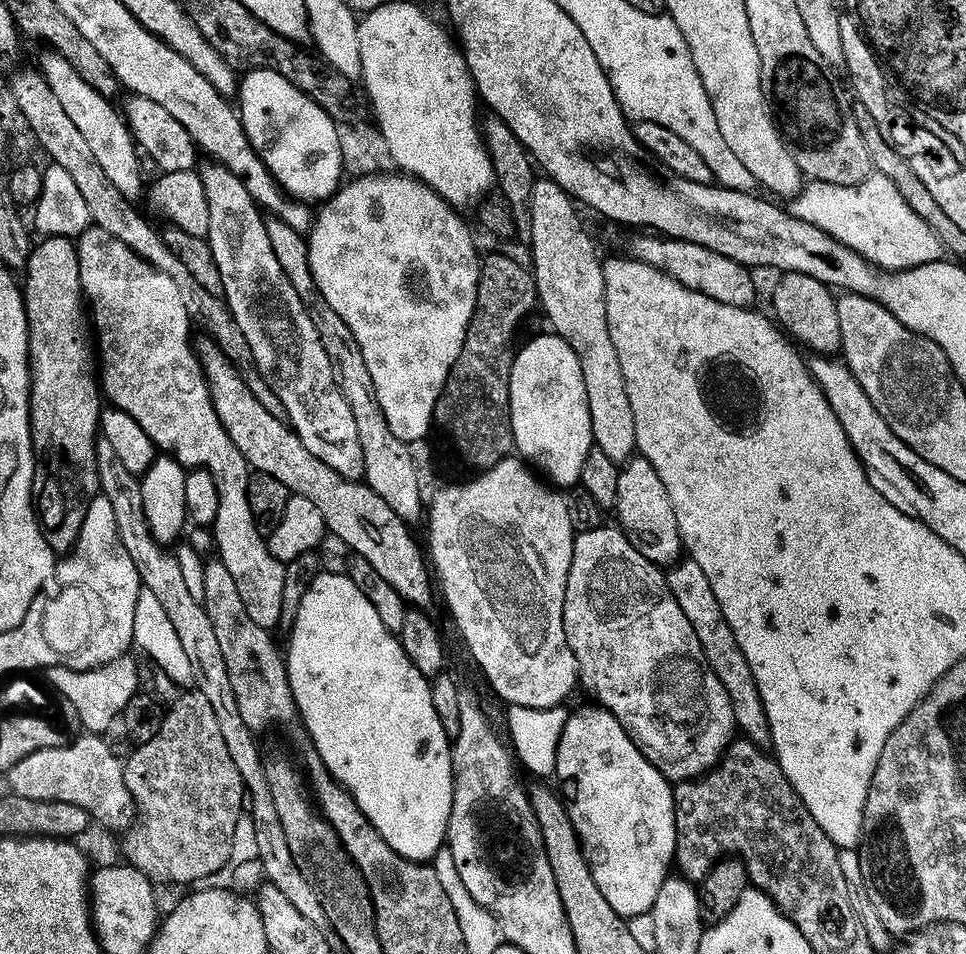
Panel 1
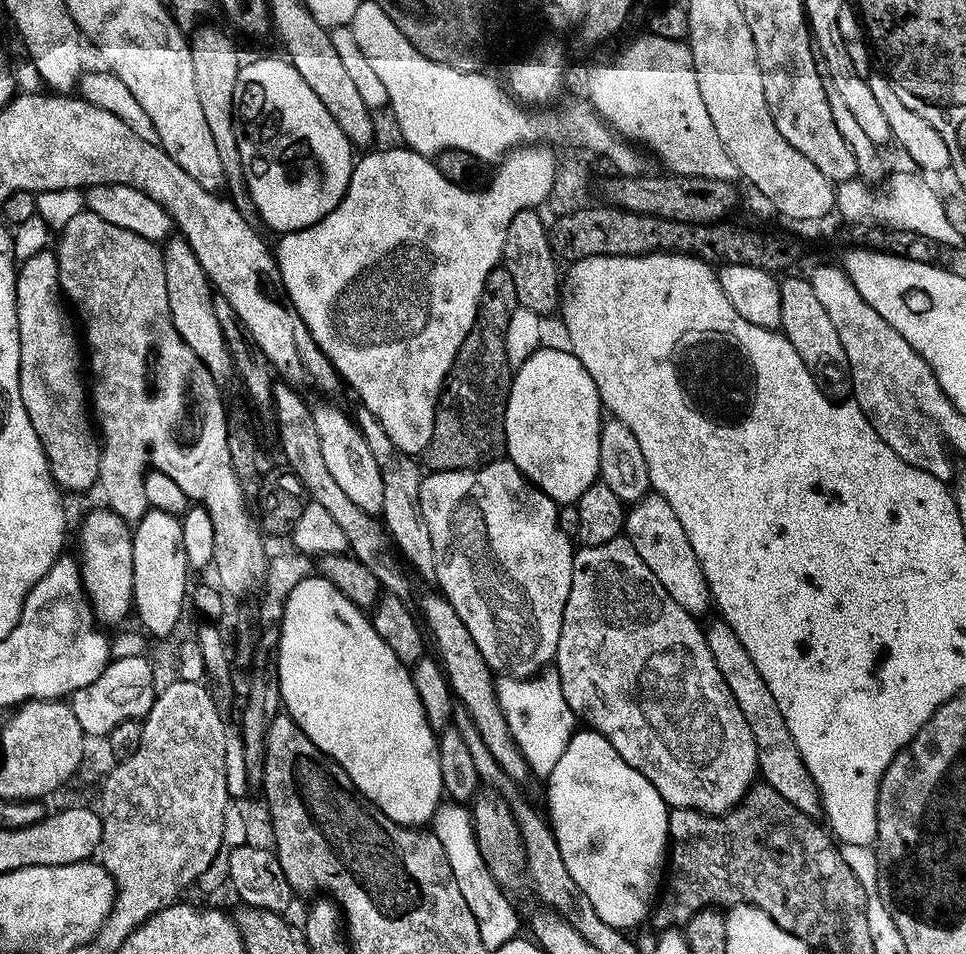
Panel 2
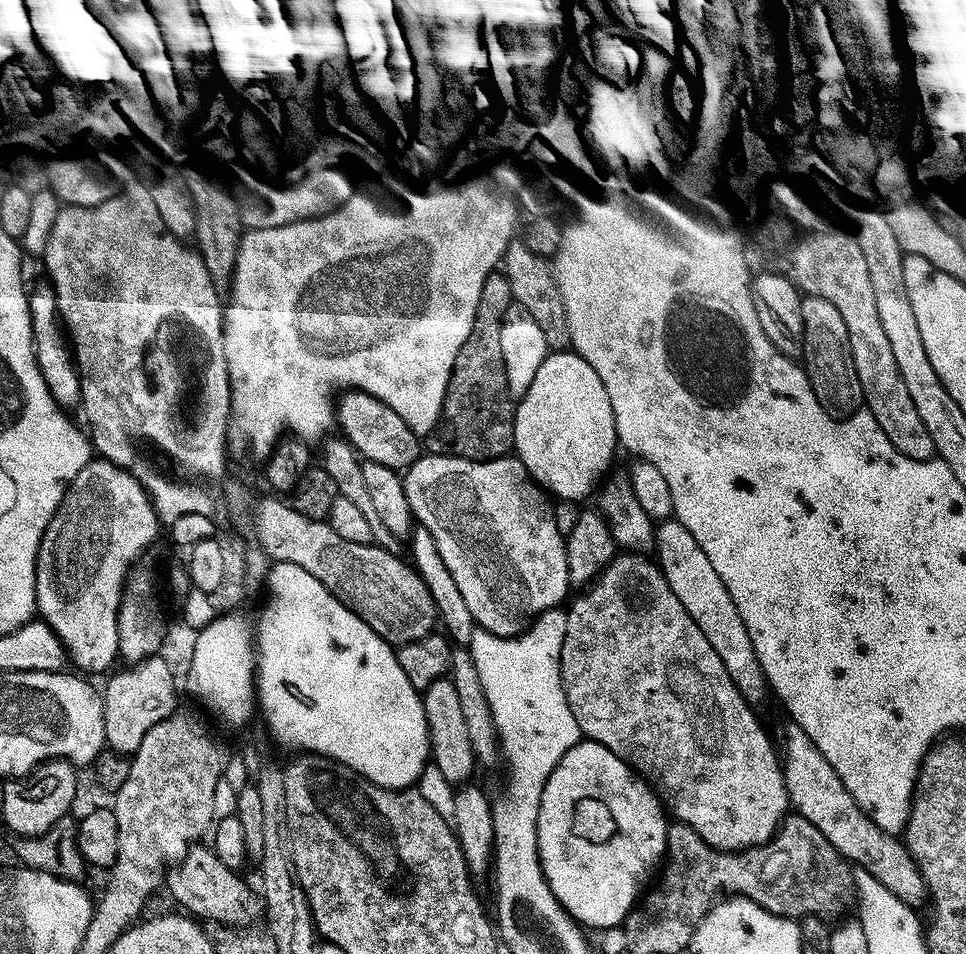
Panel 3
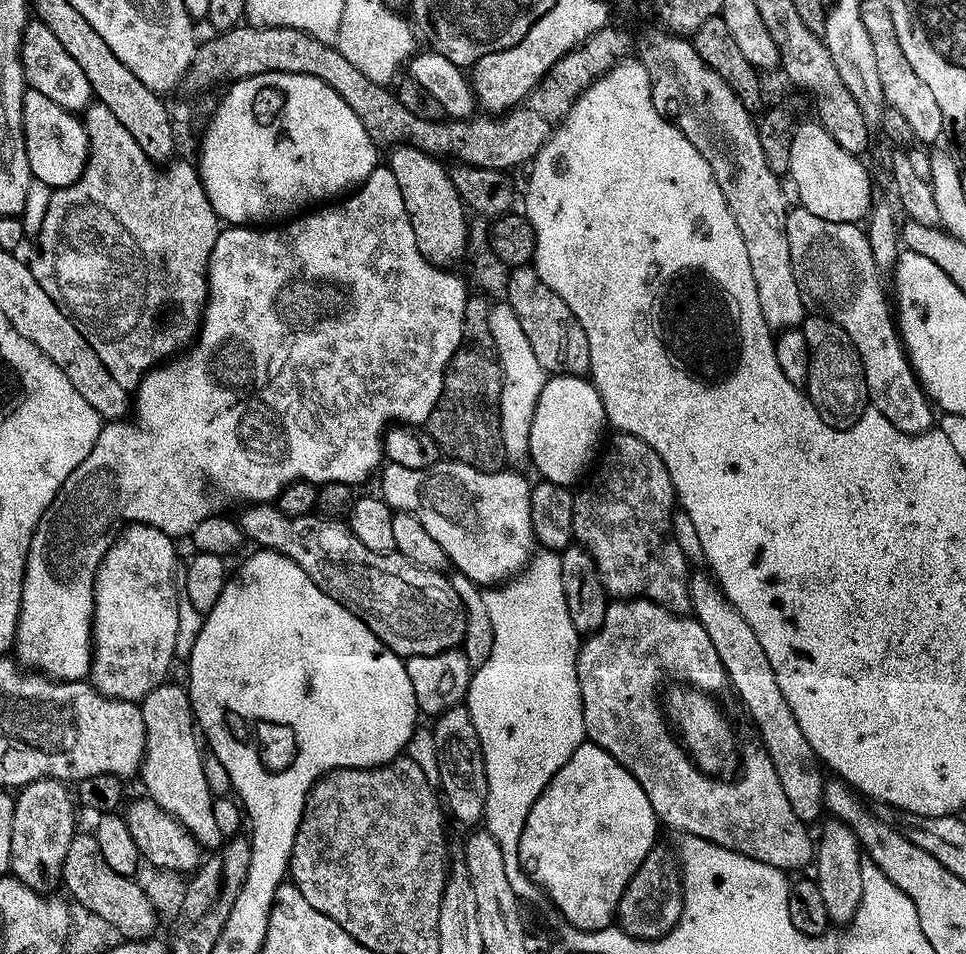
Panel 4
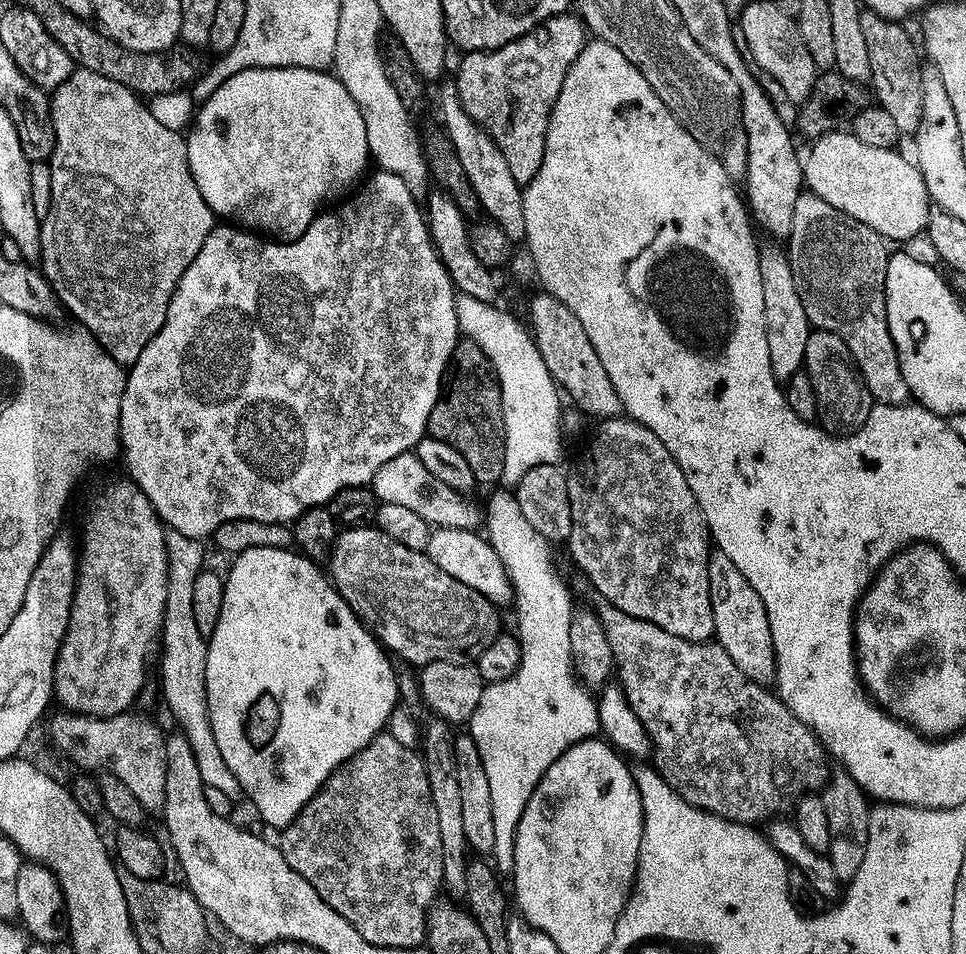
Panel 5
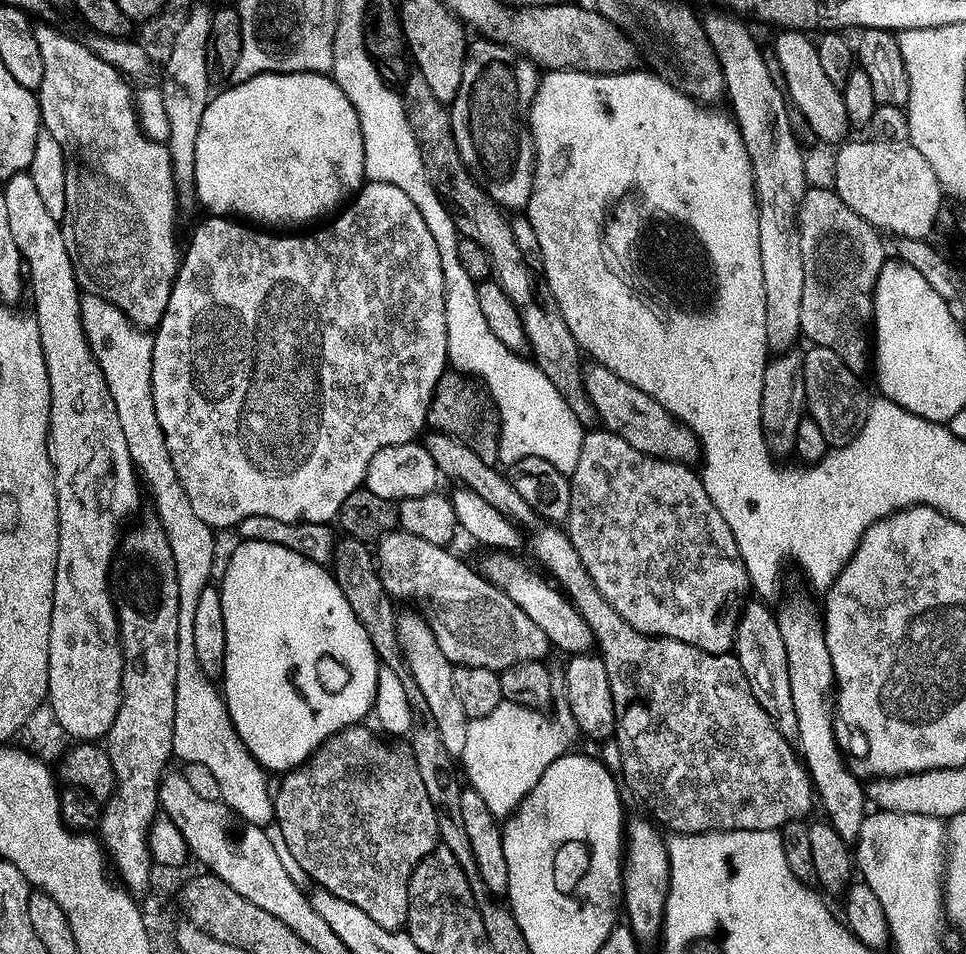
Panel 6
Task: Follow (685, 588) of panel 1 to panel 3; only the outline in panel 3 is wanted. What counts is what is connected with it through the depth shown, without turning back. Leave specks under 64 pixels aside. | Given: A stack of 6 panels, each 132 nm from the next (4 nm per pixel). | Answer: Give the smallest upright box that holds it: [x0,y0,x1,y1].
[782,724,928,906]

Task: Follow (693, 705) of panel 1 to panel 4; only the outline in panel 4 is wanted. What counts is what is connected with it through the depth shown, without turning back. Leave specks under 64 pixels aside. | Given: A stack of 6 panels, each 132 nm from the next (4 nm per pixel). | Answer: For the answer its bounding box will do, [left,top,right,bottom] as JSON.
[576,598,814,874]

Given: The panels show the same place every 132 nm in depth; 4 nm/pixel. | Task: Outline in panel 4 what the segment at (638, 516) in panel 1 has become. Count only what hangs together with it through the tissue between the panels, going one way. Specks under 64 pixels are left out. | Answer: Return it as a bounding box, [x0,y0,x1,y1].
[688,571,826,822]

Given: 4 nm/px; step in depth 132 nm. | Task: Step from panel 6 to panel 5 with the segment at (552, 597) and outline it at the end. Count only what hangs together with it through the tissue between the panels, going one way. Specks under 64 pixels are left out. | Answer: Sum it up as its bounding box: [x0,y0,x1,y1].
[426,527,513,606]

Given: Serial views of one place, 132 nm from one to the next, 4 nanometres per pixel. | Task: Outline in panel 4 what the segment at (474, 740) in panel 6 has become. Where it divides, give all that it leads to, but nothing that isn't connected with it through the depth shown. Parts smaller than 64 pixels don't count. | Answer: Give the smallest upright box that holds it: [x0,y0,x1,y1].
[466,551,586,916]

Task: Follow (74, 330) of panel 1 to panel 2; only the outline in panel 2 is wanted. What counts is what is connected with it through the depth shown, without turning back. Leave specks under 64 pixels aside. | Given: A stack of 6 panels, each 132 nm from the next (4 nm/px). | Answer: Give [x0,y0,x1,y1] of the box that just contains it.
[15,249,102,490]

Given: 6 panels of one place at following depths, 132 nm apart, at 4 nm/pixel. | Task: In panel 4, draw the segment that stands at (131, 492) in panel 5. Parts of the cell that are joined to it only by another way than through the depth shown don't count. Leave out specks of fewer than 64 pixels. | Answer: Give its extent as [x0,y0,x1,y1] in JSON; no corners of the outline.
[90,524,182,701]

